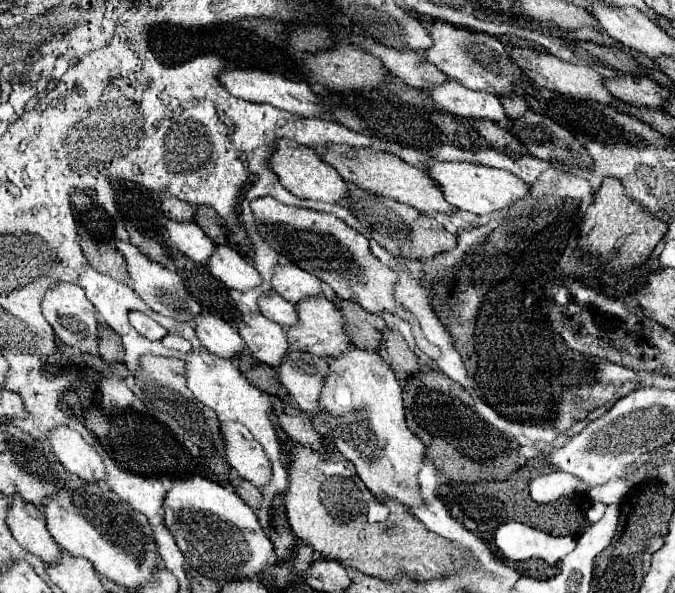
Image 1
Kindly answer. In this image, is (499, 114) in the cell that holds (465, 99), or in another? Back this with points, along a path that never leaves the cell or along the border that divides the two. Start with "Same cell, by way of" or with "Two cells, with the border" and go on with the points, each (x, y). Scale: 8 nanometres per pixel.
Same cell, by way of (484, 112)

